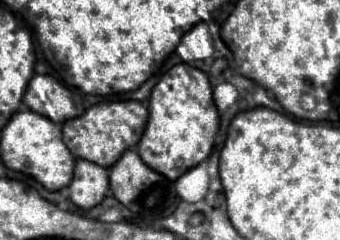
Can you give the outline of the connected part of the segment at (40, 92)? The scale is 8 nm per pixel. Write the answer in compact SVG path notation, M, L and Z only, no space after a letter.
M35 74L29 80L23 102L29 110L47 116L53 122L63 122L85 112L81 96L49 74Z

